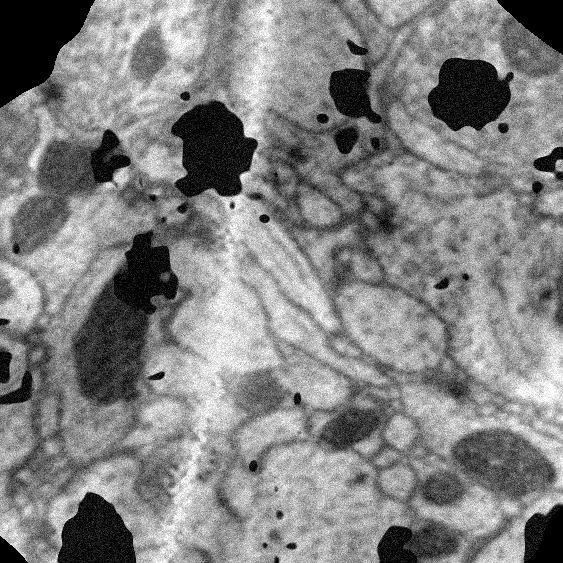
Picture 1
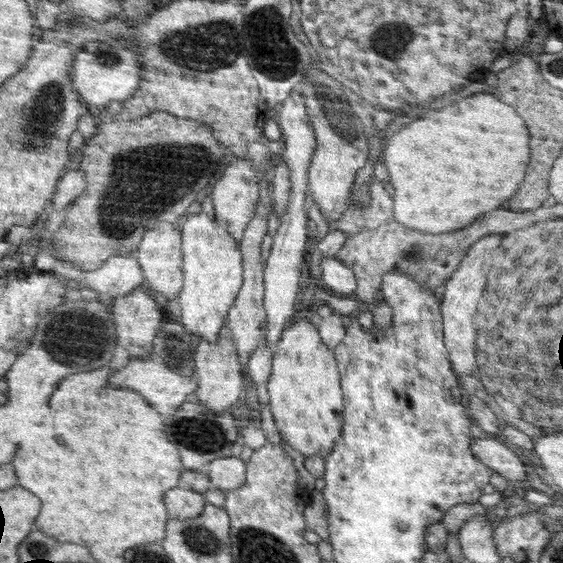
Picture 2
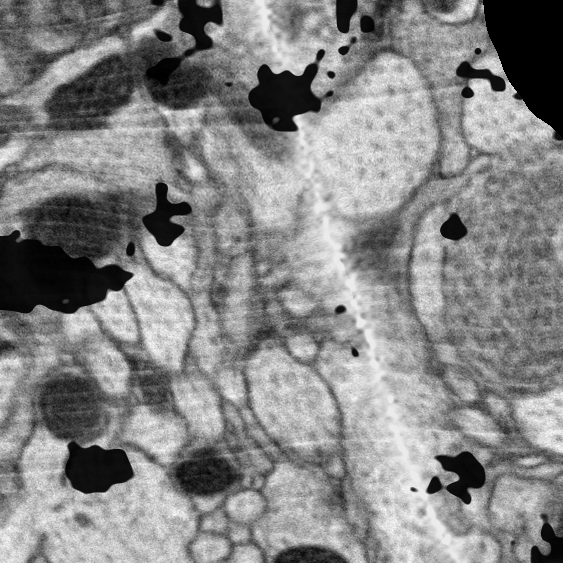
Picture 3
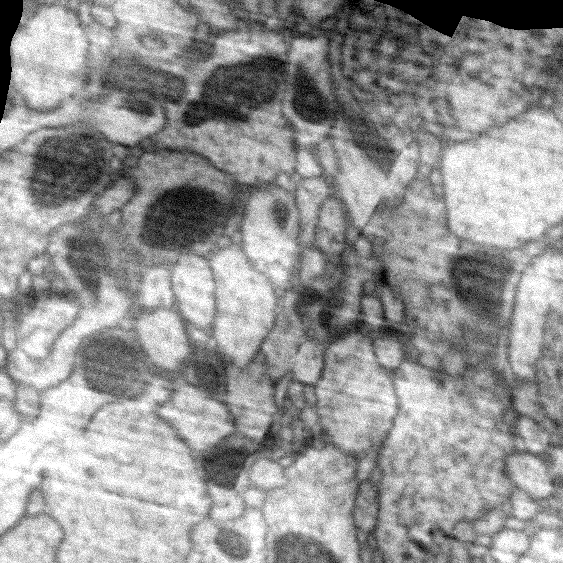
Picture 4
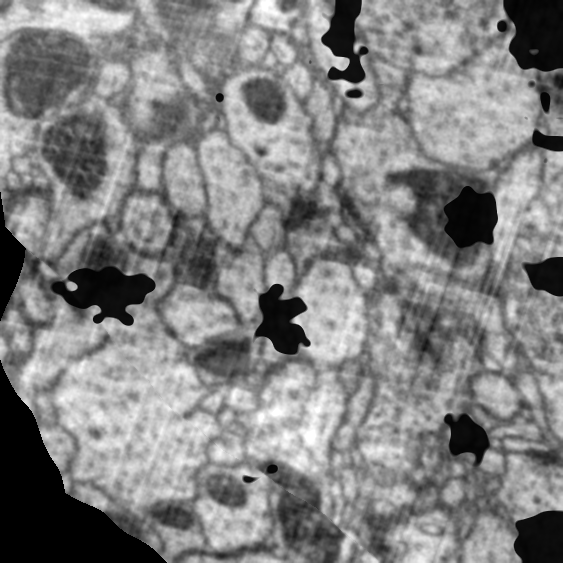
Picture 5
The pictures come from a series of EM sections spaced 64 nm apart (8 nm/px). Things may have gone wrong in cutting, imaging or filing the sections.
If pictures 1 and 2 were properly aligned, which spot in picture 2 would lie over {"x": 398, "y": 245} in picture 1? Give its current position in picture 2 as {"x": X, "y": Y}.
{"x": 363, "y": 343}

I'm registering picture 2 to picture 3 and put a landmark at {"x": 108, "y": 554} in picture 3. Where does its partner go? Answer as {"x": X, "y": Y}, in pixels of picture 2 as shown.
{"x": 81, "y": 478}

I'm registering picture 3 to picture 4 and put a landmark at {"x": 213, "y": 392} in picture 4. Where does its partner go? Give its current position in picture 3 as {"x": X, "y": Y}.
{"x": 162, "y": 400}

